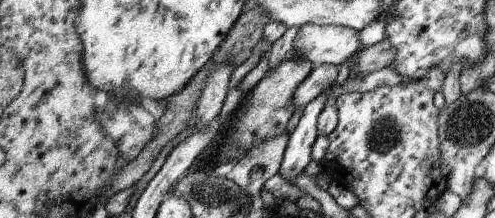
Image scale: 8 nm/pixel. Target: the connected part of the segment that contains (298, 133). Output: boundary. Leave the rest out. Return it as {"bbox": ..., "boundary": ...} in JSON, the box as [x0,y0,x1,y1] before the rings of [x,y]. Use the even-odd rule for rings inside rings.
{"bbox":[278,91,331,182],"boundary":[[[326,91],[311,100],[305,106],[294,132],[289,136],[289,143],[284,151],[280,170],[278,170],[278,174],[288,182],[291,182],[290,180],[296,176],[304,174],[312,161],[311,148],[319,135],[318,118],[320,112],[329,103],[331,102],[328,100]]]}

